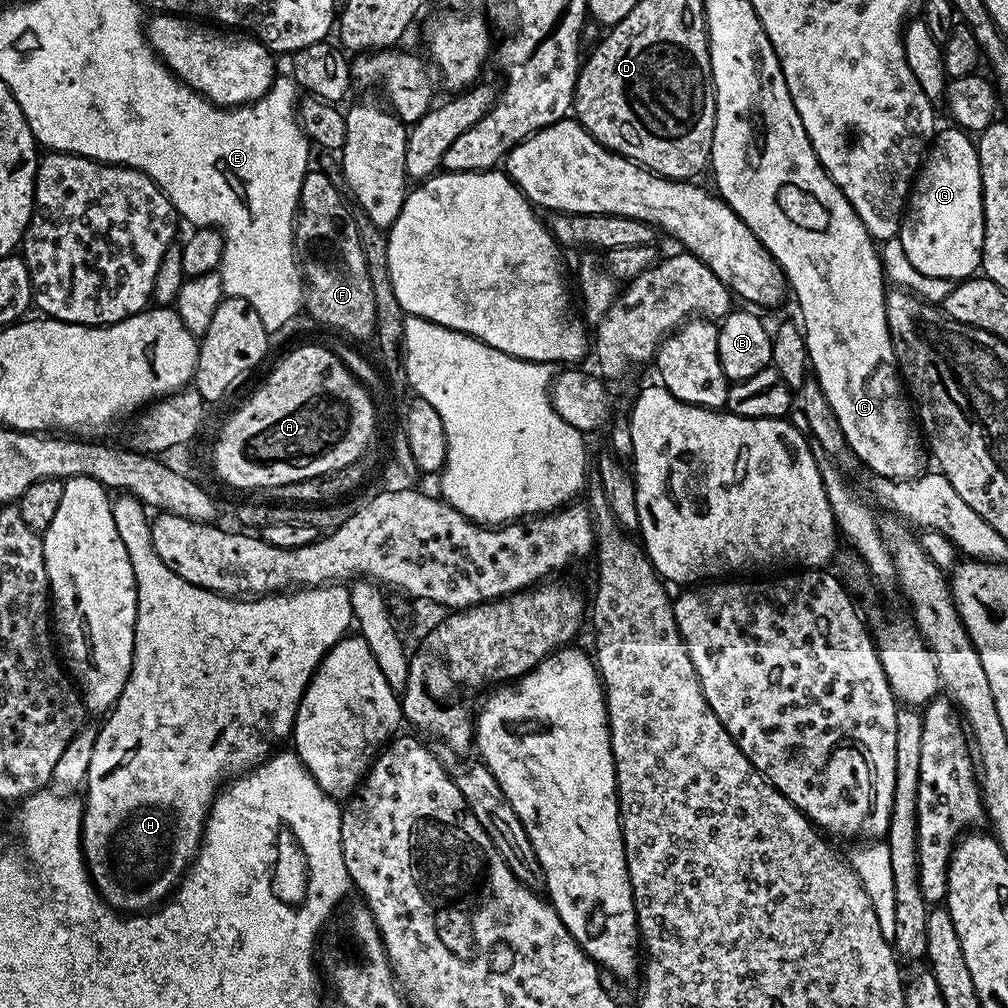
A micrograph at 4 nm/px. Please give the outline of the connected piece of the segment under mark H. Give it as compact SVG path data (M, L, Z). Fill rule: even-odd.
M120 494L117 497L112 500L114 526L118 526L118 538L122 538L122 546L126 546L126 554L130 558L130 566L136 579L136 649L132 655L132 672L128 676L126 686L115 708L107 713L105 720L108 721L102 726L99 725L96 734L94 755L90 757L90 770L86 781L88 800L86 799L84 810L82 839L84 861L88 864L88 874L92 877L96 891L100 893L100 899L121 914L144 914L165 903L183 880L185 872L191 868L193 860L200 852L200 844L204 840L204 825L208 823L208 812L216 801L218 789L233 778L252 771L257 764L264 763L273 755L277 747L275 744L279 740L287 741L291 737L300 699L308 689L316 667L323 662L324 655L338 641L344 639L354 621L350 591L338 584L308 586L303 590L288 590L283 594L260 594L255 598L233 598L219 596L217 592L186 582L181 576L174 574L174 570L164 564L162 558L158 558L152 545L151 527L140 528L140 524L147 525L150 520L145 505L131 494Z

